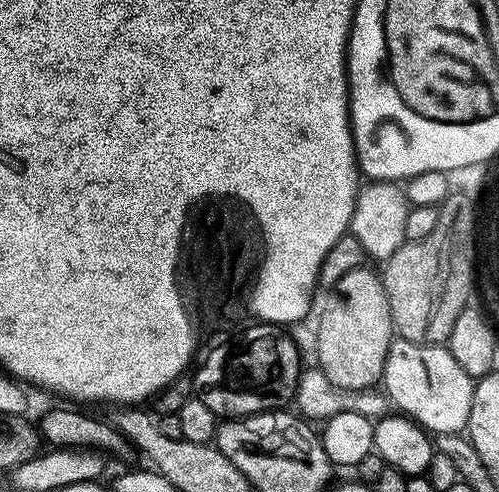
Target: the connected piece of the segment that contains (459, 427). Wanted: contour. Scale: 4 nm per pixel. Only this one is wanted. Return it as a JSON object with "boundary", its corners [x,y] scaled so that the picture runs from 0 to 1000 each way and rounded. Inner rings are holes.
{"boundary":[[[788,695],[772,734],[766,778],[778,785],[778,803],[794,817],[792,833],[828,860],[842,862],[868,886],[928,886],[936,878],[954,778],[934,758],[934,750],[918,742],[896,703]]]}

